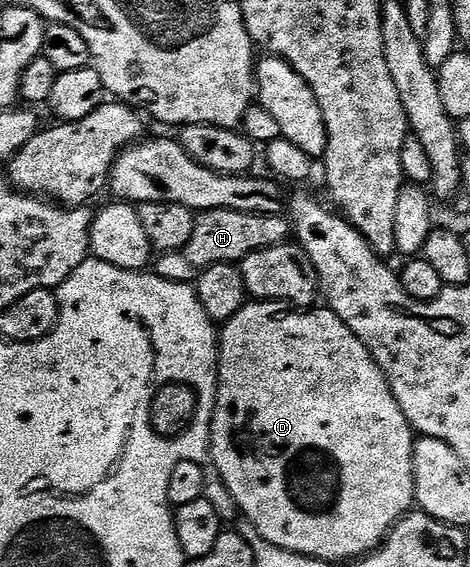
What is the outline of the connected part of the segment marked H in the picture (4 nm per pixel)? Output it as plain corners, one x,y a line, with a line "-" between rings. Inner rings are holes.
210,210
197,215
194,234
186,246
177,252
157,255
154,260
155,275
163,280
173,280
179,284
192,284
210,266
219,264
239,265
254,250
266,250
270,246
285,243
290,236
290,220
287,215
263,216
257,212
238,210

